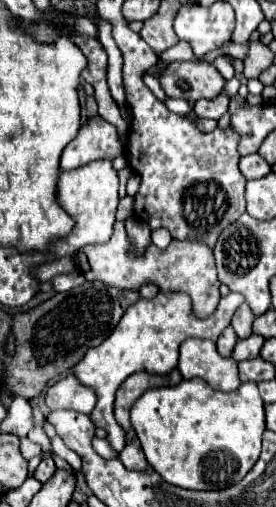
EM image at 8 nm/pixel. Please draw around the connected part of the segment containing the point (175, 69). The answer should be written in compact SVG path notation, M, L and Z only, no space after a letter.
M174 62L160 76L160 84L170 98L182 98L186 102L196 102L200 98L216 98L226 80L220 72L206 62Z

